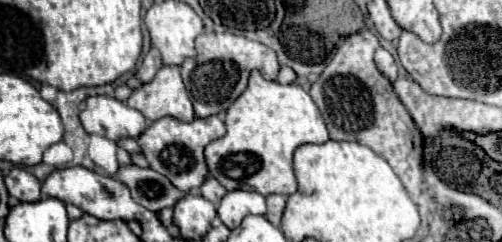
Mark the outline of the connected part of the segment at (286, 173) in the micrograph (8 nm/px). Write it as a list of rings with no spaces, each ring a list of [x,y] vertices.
[[[258,71],[250,73],[246,91],[228,107],[226,135],[208,143],[204,149],[208,173],[228,191],[254,189],[260,195],[292,195],[296,177],[292,171],[292,153],[304,143],[326,143],[328,131],[312,97],[296,83],[280,85],[264,79]]]

